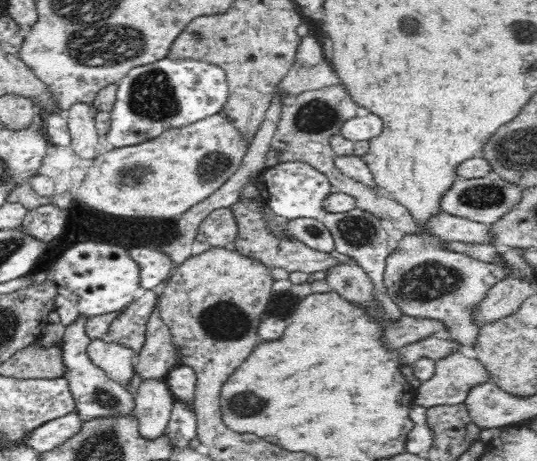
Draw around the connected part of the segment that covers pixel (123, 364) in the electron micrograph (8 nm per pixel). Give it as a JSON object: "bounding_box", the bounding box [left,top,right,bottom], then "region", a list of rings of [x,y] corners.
{"bounding_box":[87,339,137,387],"region":[[[91,339],[87,354],[94,365],[103,369],[110,379],[126,387],[136,376],[135,357],[137,353],[117,341]]]}

